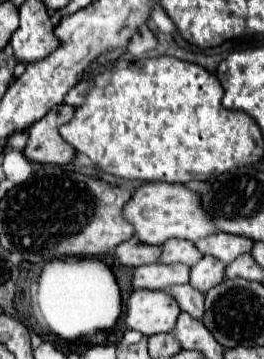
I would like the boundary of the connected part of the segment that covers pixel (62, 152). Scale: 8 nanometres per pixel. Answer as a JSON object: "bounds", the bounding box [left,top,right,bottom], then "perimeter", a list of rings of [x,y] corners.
{"bounds":[24,104,76,164],"perimeter":[[[60,104],[52,108],[40,122],[30,128],[30,138],[24,148],[28,160],[38,164],[70,164],[76,150],[62,140],[58,128],[70,122],[74,116],[74,106]]]}

